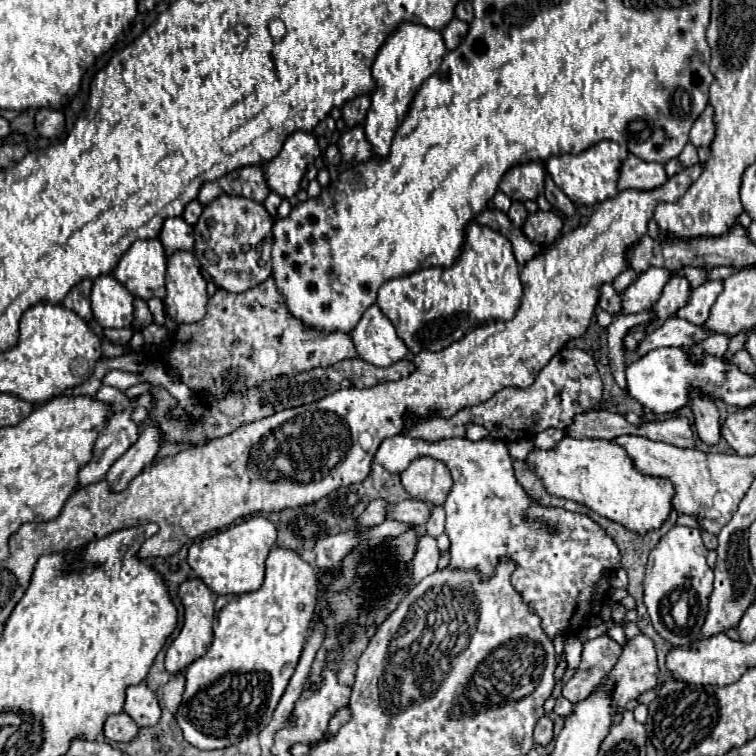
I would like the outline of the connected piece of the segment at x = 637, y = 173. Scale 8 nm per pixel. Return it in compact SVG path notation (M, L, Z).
M629 154L619 170L619 190L655 190L665 186L665 168L657 162L643 162Z

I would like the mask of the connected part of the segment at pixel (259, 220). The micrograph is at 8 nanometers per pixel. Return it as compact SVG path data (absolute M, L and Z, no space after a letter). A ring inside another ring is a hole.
M221 194L217 200L213 200L211 204L207 204L203 208L203 214L199 218L199 222L195 224L195 252L197 258L203 266L203 270L209 272L209 276L215 280L217 286L221 286L227 292L245 292L255 288L257 284L265 282L271 276L271 246L273 246L273 228L275 220L273 216L265 210L265 206L261 202L243 198L243 196L229 196L229 194Z

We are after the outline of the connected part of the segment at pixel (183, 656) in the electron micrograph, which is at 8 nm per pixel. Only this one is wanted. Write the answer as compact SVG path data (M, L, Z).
M189 578L181 584L179 588L181 594L181 602L185 606L185 620L183 620L183 628L179 632L179 636L173 640L173 644L169 646L167 654L165 654L165 668L171 674L177 674L181 670L185 670L191 662L195 662L197 658L205 656L211 642L213 642L213 620L215 620L215 594L211 592L211 588L207 584L203 584L199 578Z

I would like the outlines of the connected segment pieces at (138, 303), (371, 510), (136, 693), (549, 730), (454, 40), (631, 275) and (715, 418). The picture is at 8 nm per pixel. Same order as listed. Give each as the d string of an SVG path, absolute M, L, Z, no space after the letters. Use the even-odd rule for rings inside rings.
M135 298L135 320L133 326L141 328L141 326L149 326L149 308L147 302L141 298Z
M373 500L365 512L361 514L359 524L361 526L373 526L373 524L381 524L387 518L387 500Z
M145 682L127 688L125 712L137 722L137 726L153 726L161 716L157 696Z
M543 716L537 722L533 738L535 738L535 744L539 744L539 746L547 746L553 740L553 722L547 716Z
M453 18L447 24L447 28L443 30L443 40L445 40L447 50L457 48L457 44L467 36L467 32L469 32L469 24L463 22L463 20L459 20L459 18Z
M627 268L627 270L623 270L623 272L613 280L613 288L621 294L635 278L637 278L637 272L635 272L633 268Z
M693 396L691 400L691 410L695 414L695 428L697 428L697 436L703 444L707 446L715 446L721 440L719 434L719 412L713 400L701 400L697 396Z

